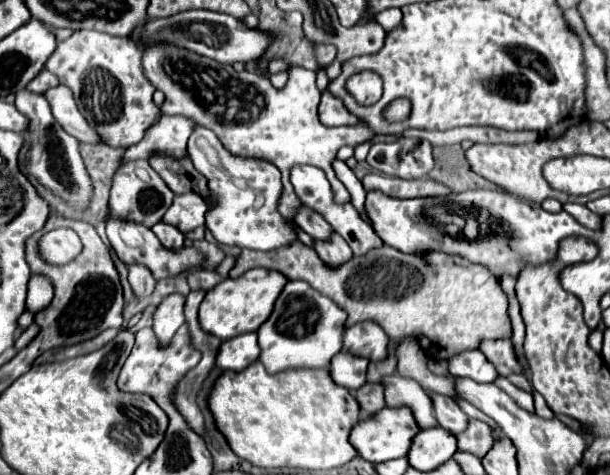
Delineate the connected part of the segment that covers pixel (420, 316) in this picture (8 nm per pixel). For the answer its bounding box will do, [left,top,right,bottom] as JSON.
[229,241,513,381]

